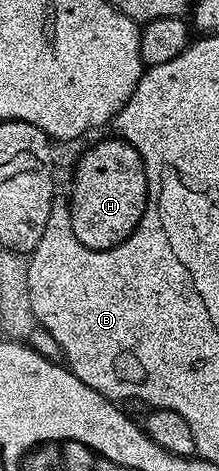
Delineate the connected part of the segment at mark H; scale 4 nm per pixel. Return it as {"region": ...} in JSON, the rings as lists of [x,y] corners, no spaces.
{"region":[[[110,135],[87,151],[80,159],[74,172],[74,184],[68,190],[68,220],[72,223],[72,231],[76,231],[76,239],[89,249],[111,249],[120,244],[140,223],[146,210],[146,172],[144,163],[127,141]]]}

